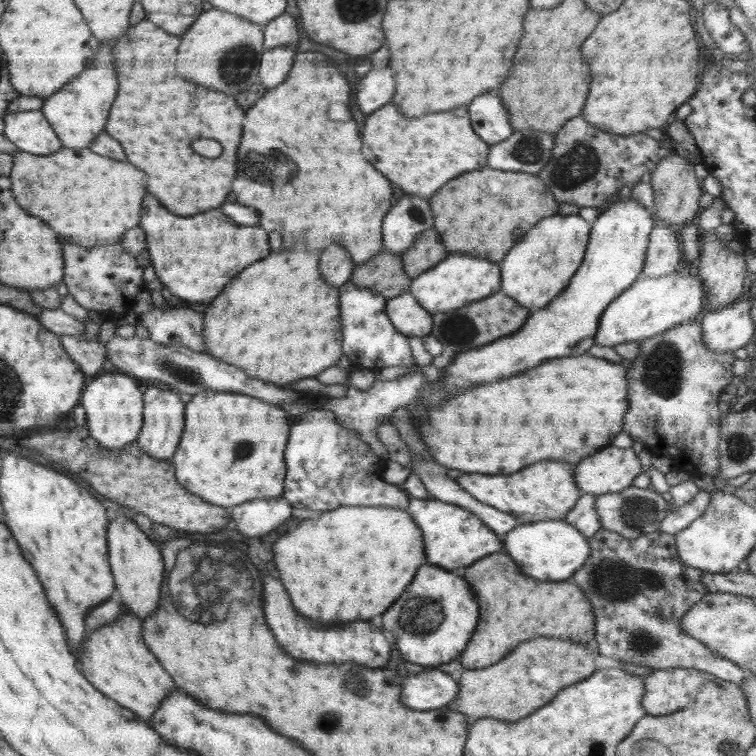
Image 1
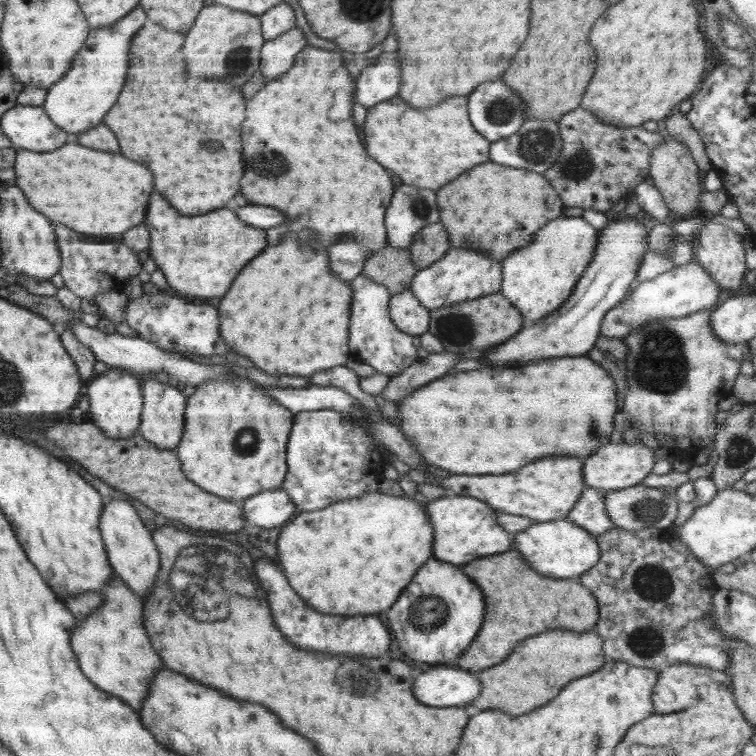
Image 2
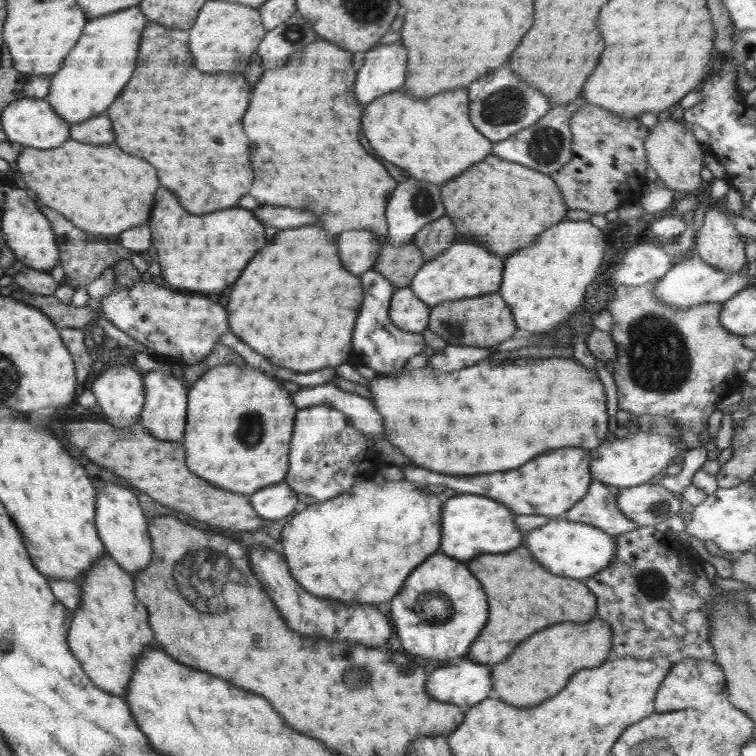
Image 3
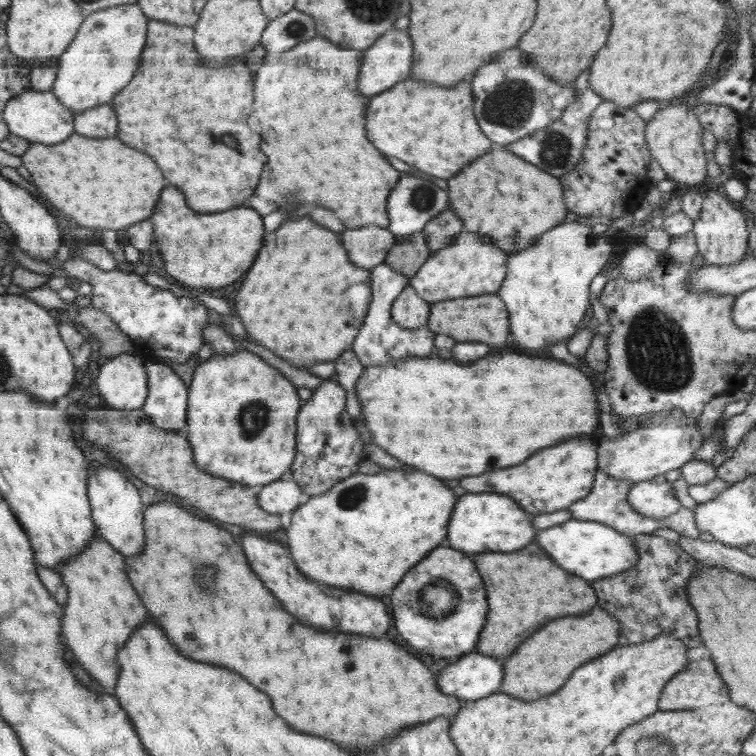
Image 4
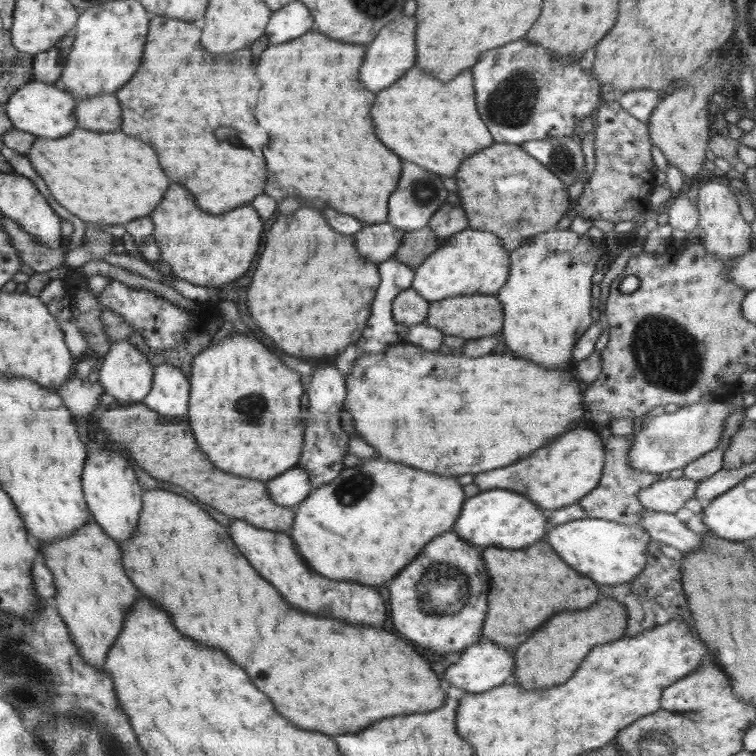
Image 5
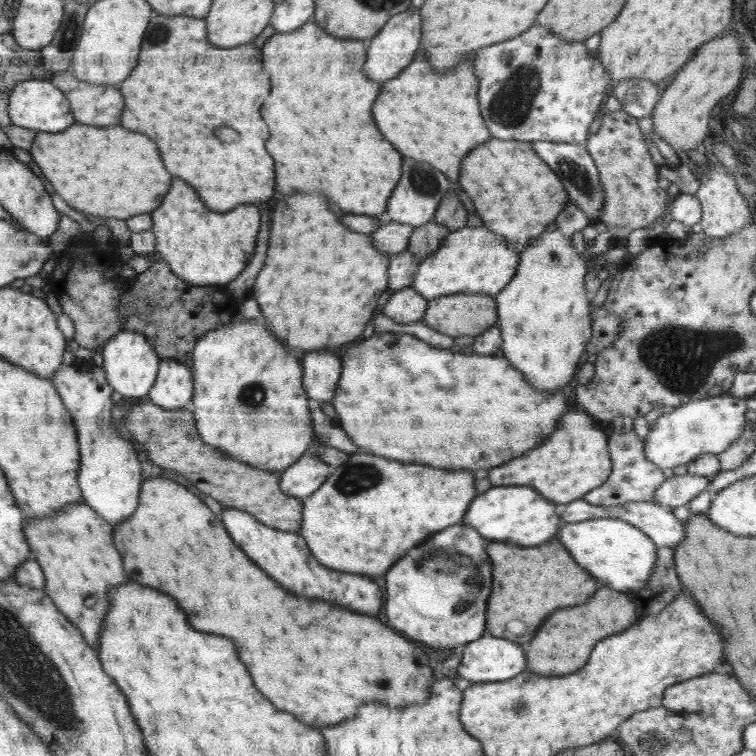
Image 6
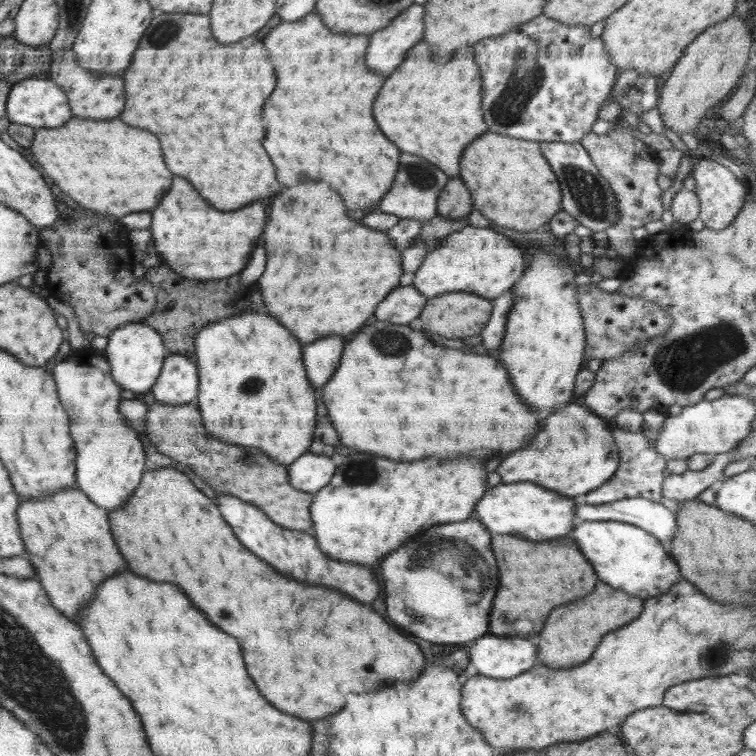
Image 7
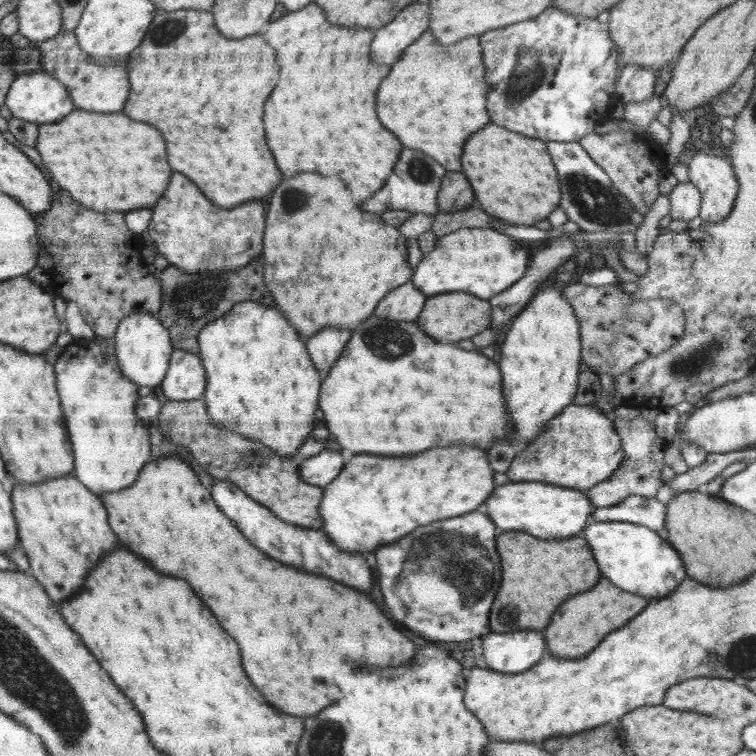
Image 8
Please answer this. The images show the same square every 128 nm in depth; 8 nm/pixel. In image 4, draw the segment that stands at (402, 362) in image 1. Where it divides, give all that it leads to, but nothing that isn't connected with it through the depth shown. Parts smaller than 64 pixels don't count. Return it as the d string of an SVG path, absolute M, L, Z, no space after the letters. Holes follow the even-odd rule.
M382 263L370 269L371 300L370 310L364 318L360 332L356 335L351 349L356 353L358 360L365 366L384 365L404 357L428 357L434 348L436 333L426 324L420 328L404 328L396 324L391 317L391 308L396 297L409 285L408 277L394 271L388 264Z

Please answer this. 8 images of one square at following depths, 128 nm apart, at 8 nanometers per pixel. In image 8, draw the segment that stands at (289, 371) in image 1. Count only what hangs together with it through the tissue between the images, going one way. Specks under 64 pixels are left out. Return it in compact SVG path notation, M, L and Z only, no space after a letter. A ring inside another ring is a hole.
M314 172L296 174L274 190L266 214L262 254L266 260L266 286L272 292L276 306L286 314L304 340L324 326L354 330L362 320L373 314L376 305L390 290L406 284L413 275L408 263L407 240L399 228L386 223L380 214L364 212L352 204L352 194L336 176L320 176Z

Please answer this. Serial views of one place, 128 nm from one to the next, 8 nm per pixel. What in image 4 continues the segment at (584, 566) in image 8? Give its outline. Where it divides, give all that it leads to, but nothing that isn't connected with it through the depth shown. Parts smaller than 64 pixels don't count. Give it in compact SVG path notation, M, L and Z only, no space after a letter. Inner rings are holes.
M528 544L518 552L488 552L474 558L478 572L488 592L488 622L480 632L480 640L474 650L496 658L510 656L524 638L532 636L544 624L564 616L586 614L597 607L592 584L564 572L550 556L538 546Z

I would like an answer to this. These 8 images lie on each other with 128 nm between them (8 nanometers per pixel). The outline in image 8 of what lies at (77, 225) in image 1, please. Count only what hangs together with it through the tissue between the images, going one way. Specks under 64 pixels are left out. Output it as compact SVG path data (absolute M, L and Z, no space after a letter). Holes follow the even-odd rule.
M75 109L56 123L39 126L34 144L44 166L72 198L86 208L128 212L150 208L162 196L172 176L166 162L162 132L150 124L130 120L124 113L96 113Z

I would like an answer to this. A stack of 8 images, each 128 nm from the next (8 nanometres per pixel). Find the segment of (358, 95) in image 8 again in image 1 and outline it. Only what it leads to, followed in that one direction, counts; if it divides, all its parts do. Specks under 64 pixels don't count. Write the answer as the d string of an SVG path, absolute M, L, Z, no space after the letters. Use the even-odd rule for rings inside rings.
M310 51L296 53L288 78L264 92L246 112L238 150L238 178L232 184L232 192L240 204L260 210L260 226L266 232L280 232L282 242L294 236L292 240L304 240L308 250L342 244L348 246L350 259L357 266L386 250L382 218L392 206L394 190L390 180L364 160L356 122L332 122L326 118L330 102L344 98L348 98L348 80L328 55ZM276 156L278 160L274 160ZM288 158L298 170L290 166L292 162ZM266 184L278 186L268 188Z

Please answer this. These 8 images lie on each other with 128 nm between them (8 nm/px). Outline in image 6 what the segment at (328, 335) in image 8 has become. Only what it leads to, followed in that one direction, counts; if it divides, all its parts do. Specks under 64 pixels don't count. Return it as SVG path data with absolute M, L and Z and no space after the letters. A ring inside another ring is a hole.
M312 350L302 352L306 354L303 365L303 388L310 400L320 404L320 402L331 402L334 397L334 391L336 391L336 385L338 385L338 379L341 376L342 361L336 356L332 350Z

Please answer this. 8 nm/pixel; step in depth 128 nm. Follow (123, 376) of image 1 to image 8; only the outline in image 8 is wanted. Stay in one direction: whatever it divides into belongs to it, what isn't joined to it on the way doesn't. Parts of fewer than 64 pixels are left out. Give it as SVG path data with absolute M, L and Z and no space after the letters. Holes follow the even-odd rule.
M137 312L123 318L113 334L116 359L122 370L122 375L138 386L156 387L168 371L170 356L175 350L170 343L169 329L166 329L158 316L147 312Z

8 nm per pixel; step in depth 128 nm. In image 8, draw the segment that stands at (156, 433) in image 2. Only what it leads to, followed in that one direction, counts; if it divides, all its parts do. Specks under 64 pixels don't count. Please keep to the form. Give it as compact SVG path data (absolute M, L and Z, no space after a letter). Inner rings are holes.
M175 349L160 386L170 401L200 399L206 388L206 370L199 355Z

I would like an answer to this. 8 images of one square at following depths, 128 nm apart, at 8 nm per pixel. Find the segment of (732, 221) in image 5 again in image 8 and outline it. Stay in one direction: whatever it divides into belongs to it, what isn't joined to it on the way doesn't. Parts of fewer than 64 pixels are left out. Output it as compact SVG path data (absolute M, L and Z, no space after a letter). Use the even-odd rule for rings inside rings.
M697 150L688 168L689 181L702 196L700 218L709 223L724 220L732 211L740 188L724 151L716 155Z

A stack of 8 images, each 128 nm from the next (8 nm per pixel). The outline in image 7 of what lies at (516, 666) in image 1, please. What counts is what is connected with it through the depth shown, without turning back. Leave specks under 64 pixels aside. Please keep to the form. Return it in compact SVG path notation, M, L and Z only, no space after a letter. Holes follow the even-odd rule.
M599 580L592 594L552 610L544 630L540 632L536 663L567 669L575 667L576 662L587 661L605 635L633 621L644 607L645 599L617 590Z

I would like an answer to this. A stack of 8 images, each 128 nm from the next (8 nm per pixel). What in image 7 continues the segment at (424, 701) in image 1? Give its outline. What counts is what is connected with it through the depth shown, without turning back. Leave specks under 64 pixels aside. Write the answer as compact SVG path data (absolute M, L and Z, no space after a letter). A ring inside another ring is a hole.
M482 636L467 650L470 662L465 669L468 678L486 675L509 679L526 672L536 664L536 644L528 638Z

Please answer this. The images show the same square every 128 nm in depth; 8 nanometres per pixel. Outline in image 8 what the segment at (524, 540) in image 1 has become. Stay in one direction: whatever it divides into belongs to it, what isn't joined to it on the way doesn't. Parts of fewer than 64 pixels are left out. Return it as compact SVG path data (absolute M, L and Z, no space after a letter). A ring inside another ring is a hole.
M622 521L593 522L580 532L594 553L602 577L617 588L649 600L672 595L687 578L680 553L654 530Z

